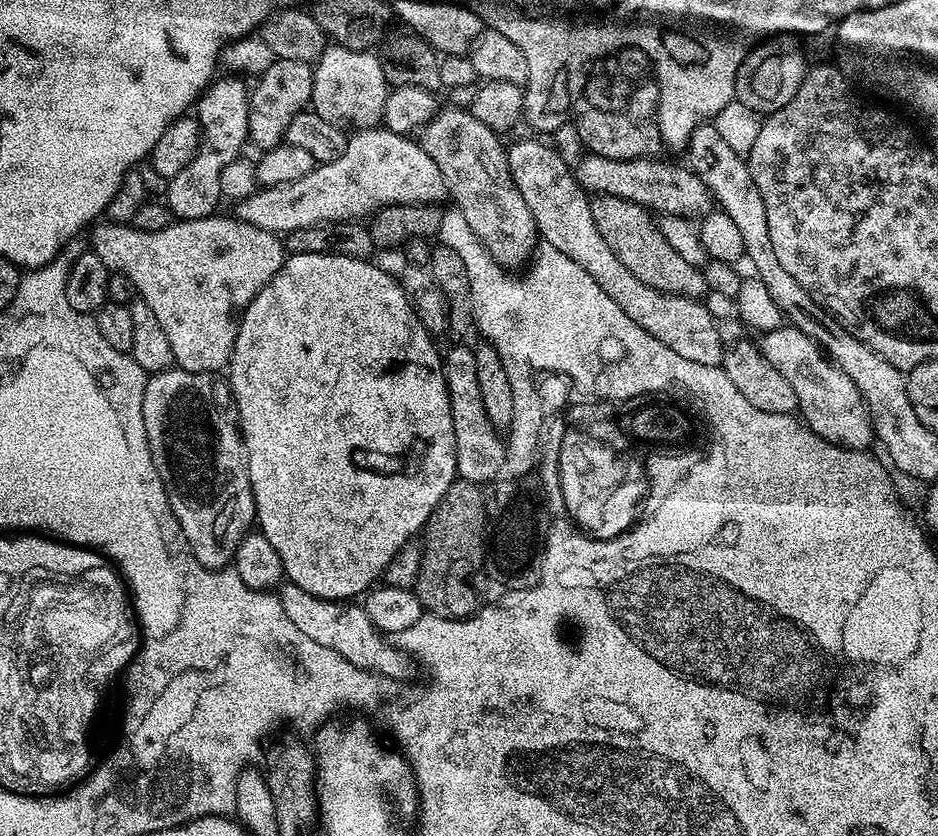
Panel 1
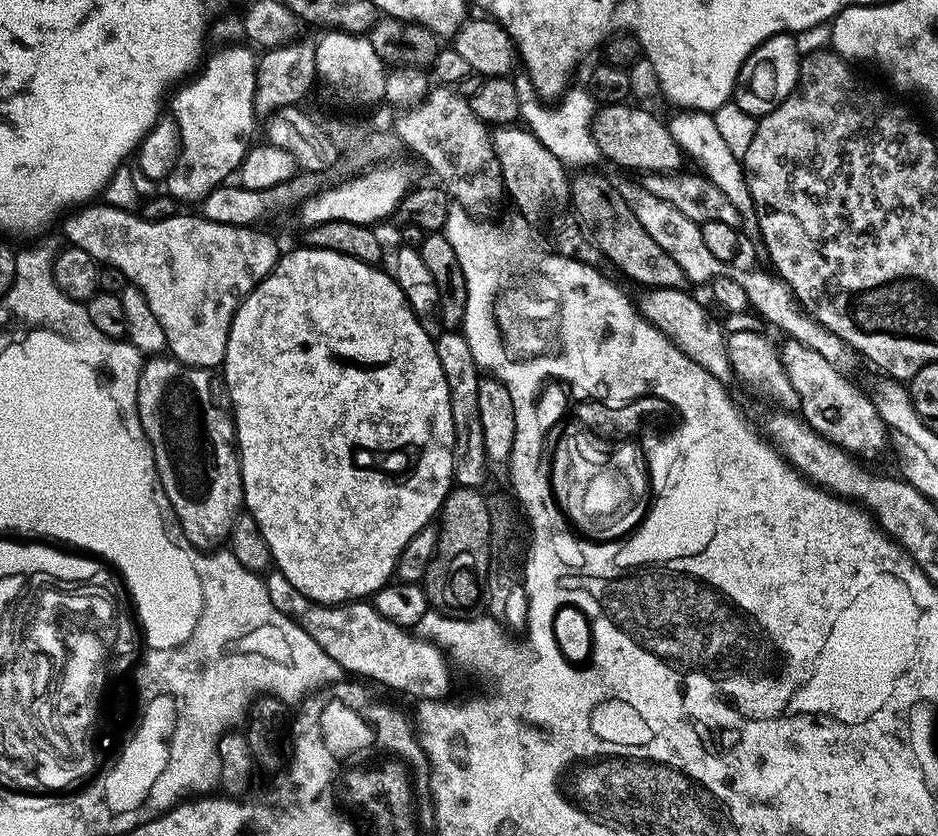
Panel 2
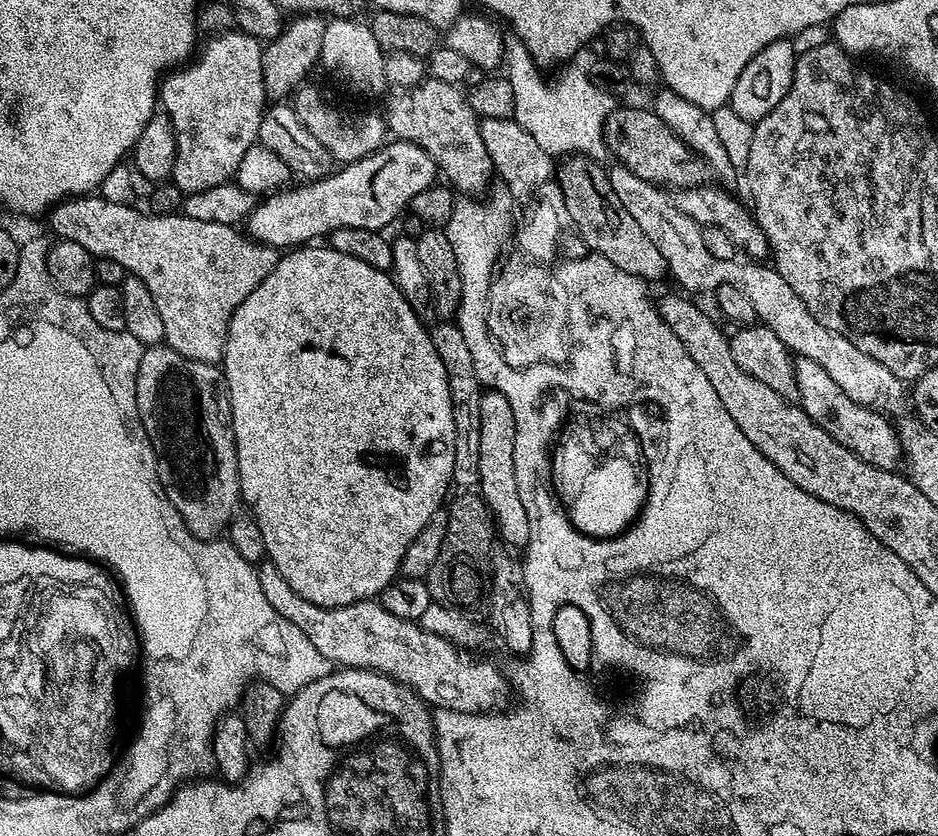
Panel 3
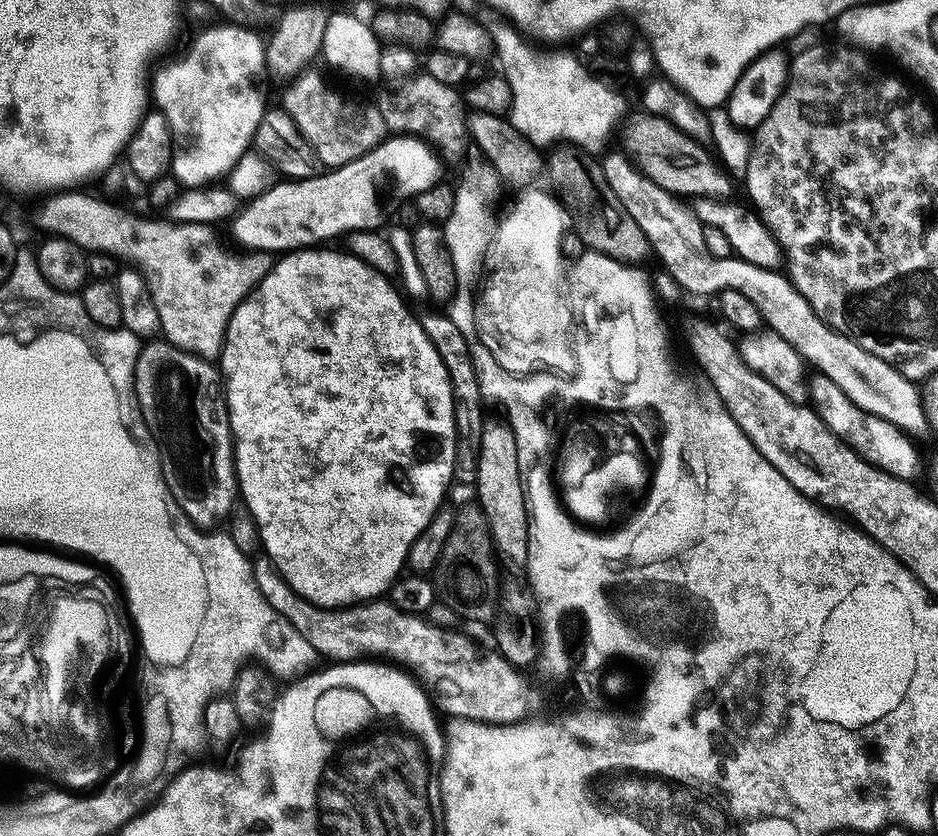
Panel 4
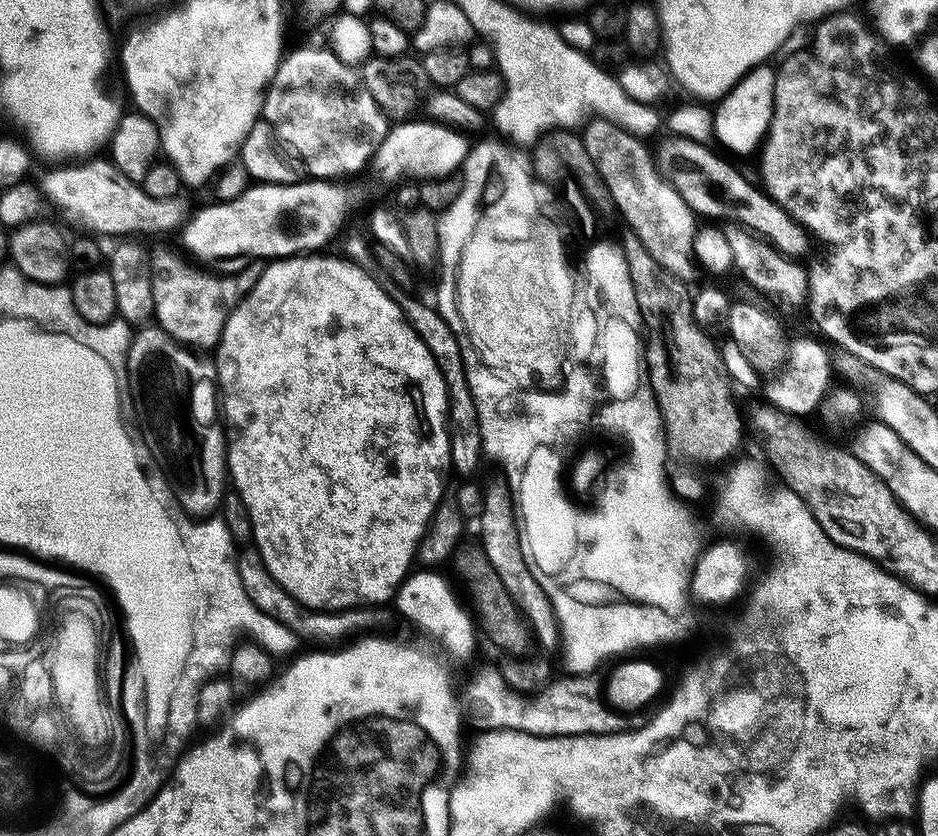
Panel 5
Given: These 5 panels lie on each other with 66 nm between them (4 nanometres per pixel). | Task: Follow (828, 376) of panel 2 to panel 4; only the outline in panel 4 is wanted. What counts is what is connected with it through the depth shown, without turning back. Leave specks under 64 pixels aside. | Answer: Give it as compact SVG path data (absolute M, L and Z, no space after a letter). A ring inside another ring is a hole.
M816 374L810 380L810 404L816 409L817 414L822 418L822 422L828 427L843 444L854 449L867 464L873 464L875 468L880 468L886 474L890 474L899 480L909 482L915 481L915 476L920 472L920 456L916 453L913 437L886 422L886 418L878 418L850 402L830 378Z

